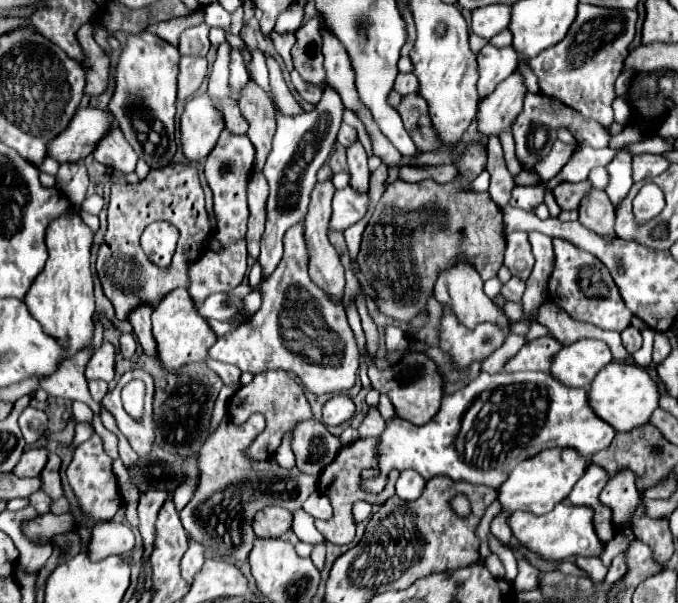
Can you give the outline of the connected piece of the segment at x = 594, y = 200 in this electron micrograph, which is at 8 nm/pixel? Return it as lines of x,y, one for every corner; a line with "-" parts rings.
589,189
589,197
579,205
579,223
599,235
615,235
615,209
605,191

